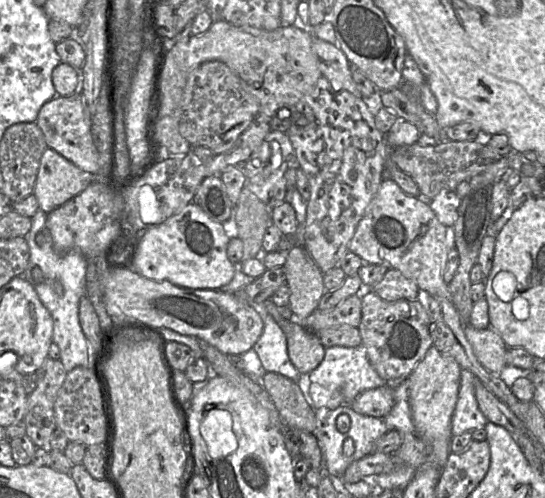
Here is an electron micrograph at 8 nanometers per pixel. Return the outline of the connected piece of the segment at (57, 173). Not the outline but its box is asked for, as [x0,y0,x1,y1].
[33,148,93,214]

